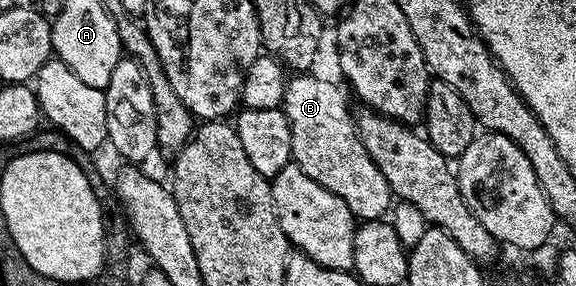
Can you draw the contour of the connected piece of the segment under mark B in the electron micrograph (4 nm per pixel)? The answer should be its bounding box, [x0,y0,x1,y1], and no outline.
[280,73,392,220]

